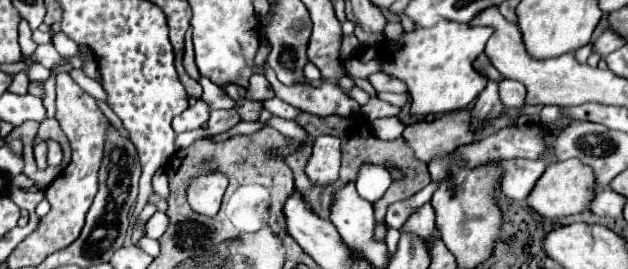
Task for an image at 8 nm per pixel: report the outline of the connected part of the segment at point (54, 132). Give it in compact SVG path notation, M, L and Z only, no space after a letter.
M46 118L40 124L40 130L38 130L35 138L34 146L44 142L44 140L56 140L56 142L60 142L60 146L64 148L64 160L62 160L62 168L64 168L68 164L68 160L70 160L70 142L68 142L66 134L62 132L62 128L60 128L55 118Z

